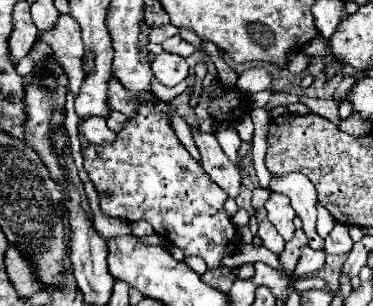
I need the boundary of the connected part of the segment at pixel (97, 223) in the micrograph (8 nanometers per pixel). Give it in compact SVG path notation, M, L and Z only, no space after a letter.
M77 169L77 171L79 171L79 179L81 179L83 187L85 187L85 195L87 195L87 199L89 199L89 205L91 205L91 209L94 212L93 224L95 229L97 229L97 232L105 240L111 237L131 234L132 230L127 221L123 221L122 219L113 219L101 213L97 193L93 193L93 185L91 185L89 177L85 175L85 171L83 171L83 169Z

